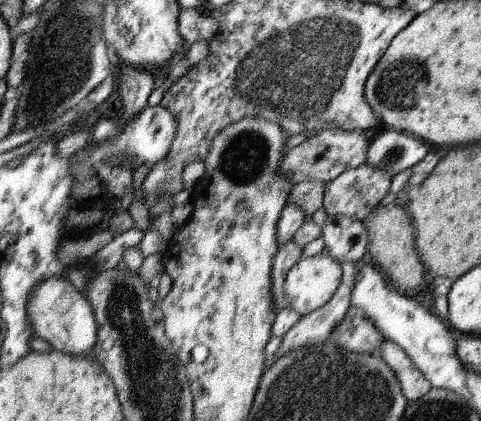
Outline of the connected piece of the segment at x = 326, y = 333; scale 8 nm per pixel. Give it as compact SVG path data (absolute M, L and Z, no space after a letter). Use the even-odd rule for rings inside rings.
M342 262L343 266L343 283L340 284L340 288L335 292L335 295L324 304L323 307L309 312L306 315L302 315L302 318L282 336L282 346L278 348L278 352L274 354L272 360L266 360L264 362L264 368L270 368L278 358L282 358L284 354L292 352L292 350L298 350L298 348L308 348L308 346L314 346L314 344L320 344L320 342L331 339L330 334L333 334L334 328L340 324L340 320L346 316L349 311L352 311L350 304L350 294L352 294L352 288L354 288L354 282L356 282L356 276L360 272L362 262L352 264L352 262Z

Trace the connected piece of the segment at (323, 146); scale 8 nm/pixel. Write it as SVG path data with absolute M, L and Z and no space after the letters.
M325 130L314 136L309 136L291 150L287 149L278 172L284 178L288 178L293 185L305 180L327 184L345 170L358 168L366 163L370 143L366 132L362 132L362 130Z

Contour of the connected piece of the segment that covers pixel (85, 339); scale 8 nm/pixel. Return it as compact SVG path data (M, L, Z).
M66 277L48 278L36 284L28 298L28 318L35 338L43 338L52 349L76 356L92 356L92 348L96 346L99 336L95 309L92 308L91 301Z

